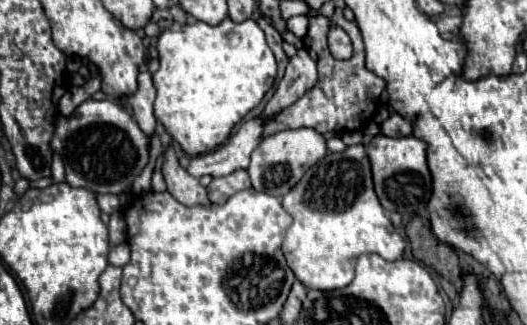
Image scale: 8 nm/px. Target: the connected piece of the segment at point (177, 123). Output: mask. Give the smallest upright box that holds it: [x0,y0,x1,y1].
[153,17,277,157]

